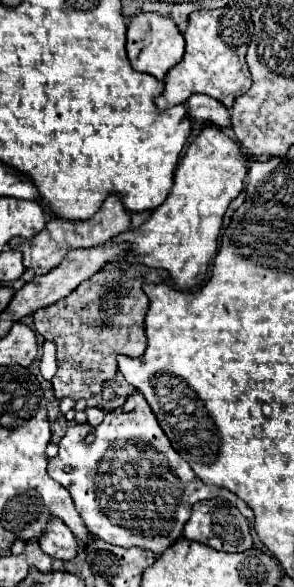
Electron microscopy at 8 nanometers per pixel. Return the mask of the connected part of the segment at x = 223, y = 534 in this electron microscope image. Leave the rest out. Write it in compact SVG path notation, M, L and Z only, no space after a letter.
M214 498L194 504L190 520L184 526L184 538L212 546L214 550L222 550L222 552L244 552L254 546L248 520L238 512L238 508L234 508L234 504L230 504L224 498Z

